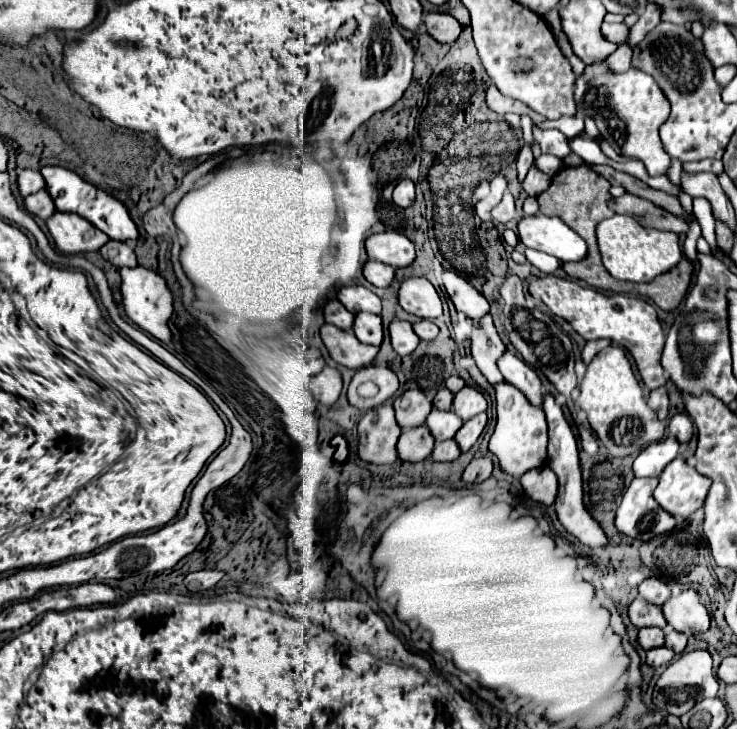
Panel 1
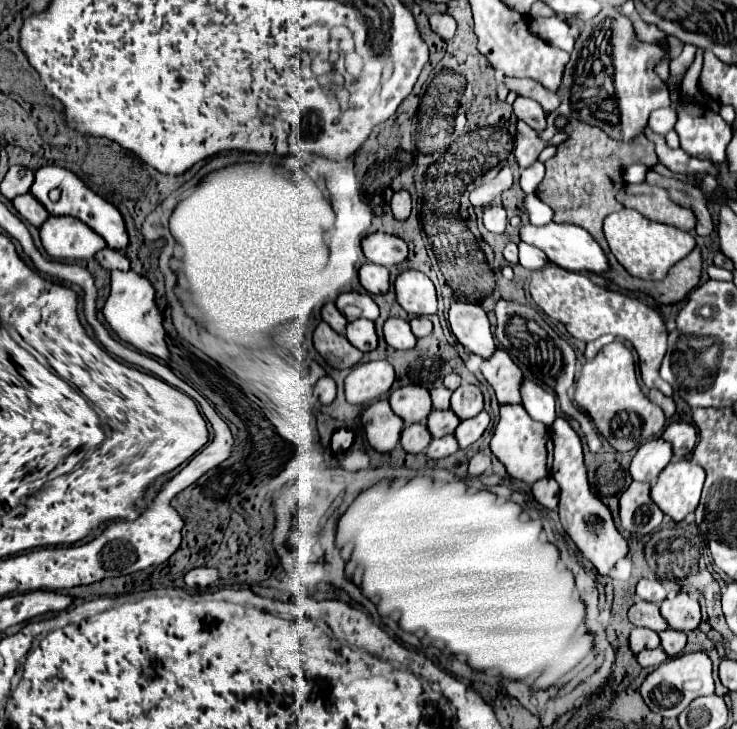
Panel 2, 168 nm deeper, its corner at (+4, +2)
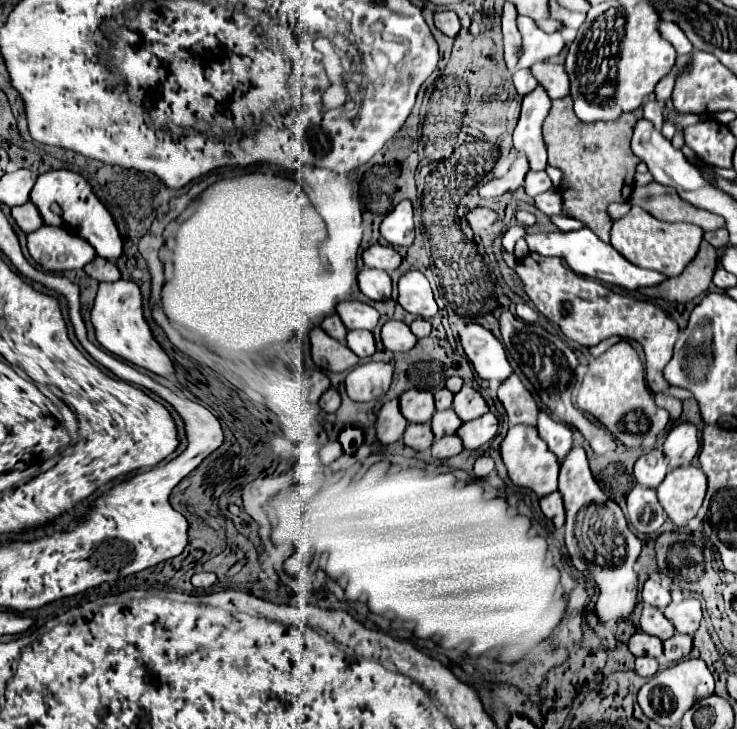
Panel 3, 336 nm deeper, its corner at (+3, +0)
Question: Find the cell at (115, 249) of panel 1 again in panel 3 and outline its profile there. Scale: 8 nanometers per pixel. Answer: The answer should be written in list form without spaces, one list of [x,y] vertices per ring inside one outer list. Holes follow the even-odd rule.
[[[96,256],[92,262],[88,262],[84,266],[84,270],[86,270],[88,276],[96,278],[98,282],[104,282],[104,280],[106,282],[116,282],[116,280],[120,280],[120,270],[116,268],[116,262],[100,258],[100,256]]]

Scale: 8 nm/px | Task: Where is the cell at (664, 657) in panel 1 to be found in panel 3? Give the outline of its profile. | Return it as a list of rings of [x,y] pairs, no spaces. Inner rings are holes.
[[[642,656],[642,658],[636,658],[636,672],[640,676],[654,676],[658,670],[658,660],[656,658],[650,658],[650,656]]]

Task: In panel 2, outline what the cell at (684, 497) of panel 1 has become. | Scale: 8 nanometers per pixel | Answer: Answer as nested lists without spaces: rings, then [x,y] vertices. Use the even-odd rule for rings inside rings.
[[[691,460],[669,462],[659,474],[659,480],[651,486],[651,498],[667,516],[681,522],[697,508],[703,482],[705,470],[699,464]]]

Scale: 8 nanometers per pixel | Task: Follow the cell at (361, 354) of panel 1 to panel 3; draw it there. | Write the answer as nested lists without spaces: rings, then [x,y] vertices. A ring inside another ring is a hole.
[[[314,328],[310,332],[310,342],[312,342],[312,360],[322,370],[346,372],[360,362],[360,358],[348,346],[330,338],[322,328]]]

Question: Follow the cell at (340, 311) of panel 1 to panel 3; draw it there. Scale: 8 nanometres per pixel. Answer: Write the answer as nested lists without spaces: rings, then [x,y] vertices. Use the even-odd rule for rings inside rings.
[[[338,314],[326,316],[320,326],[322,326],[322,330],[324,330],[326,334],[330,334],[332,338],[336,338],[338,342],[346,342],[346,332],[348,332],[348,330],[344,328],[344,324],[342,324],[342,320],[340,320]]]

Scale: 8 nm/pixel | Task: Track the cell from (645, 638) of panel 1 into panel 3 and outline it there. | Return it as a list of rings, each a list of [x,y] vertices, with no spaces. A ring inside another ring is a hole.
[[[636,632],[628,640],[628,648],[634,656],[654,656],[654,658],[662,656],[662,640],[656,636],[648,636],[644,632]]]

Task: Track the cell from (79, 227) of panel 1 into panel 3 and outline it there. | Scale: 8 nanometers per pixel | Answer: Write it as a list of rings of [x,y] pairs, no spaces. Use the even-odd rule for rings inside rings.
[[[48,224],[28,234],[28,252],[48,272],[84,268],[96,258],[96,250],[84,238]]]

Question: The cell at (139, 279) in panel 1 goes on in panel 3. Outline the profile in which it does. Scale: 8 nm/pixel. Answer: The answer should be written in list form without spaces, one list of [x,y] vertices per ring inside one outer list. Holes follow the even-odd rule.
[[[116,280],[116,282],[100,282],[98,296],[94,300],[92,308],[92,324],[96,328],[98,342],[114,356],[152,370],[160,376],[170,378],[174,374],[174,364],[168,358],[168,354],[160,348],[160,344],[154,340],[152,330],[144,318],[144,306],[142,306],[142,292],[132,280]]]

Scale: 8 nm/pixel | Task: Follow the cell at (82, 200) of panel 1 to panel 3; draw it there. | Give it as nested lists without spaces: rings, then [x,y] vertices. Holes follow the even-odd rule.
[[[52,170],[52,172],[40,174],[30,192],[30,200],[40,210],[44,224],[60,226],[60,228],[66,228],[66,230],[86,238],[86,242],[90,242],[96,248],[96,254],[102,258],[108,258],[108,260],[120,258],[122,238],[118,234],[114,218],[106,210],[106,206],[96,198],[90,184],[80,174],[76,174],[72,170]],[[54,204],[58,204],[60,212],[54,210]]]

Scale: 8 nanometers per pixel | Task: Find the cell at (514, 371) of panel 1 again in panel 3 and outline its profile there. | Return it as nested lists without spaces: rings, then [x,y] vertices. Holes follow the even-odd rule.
[[[540,410],[536,428],[538,428],[540,438],[544,438],[550,450],[558,456],[558,460],[562,460],[564,454],[568,452],[568,446],[572,446],[572,430],[568,428],[568,424],[554,422],[548,412]]]

